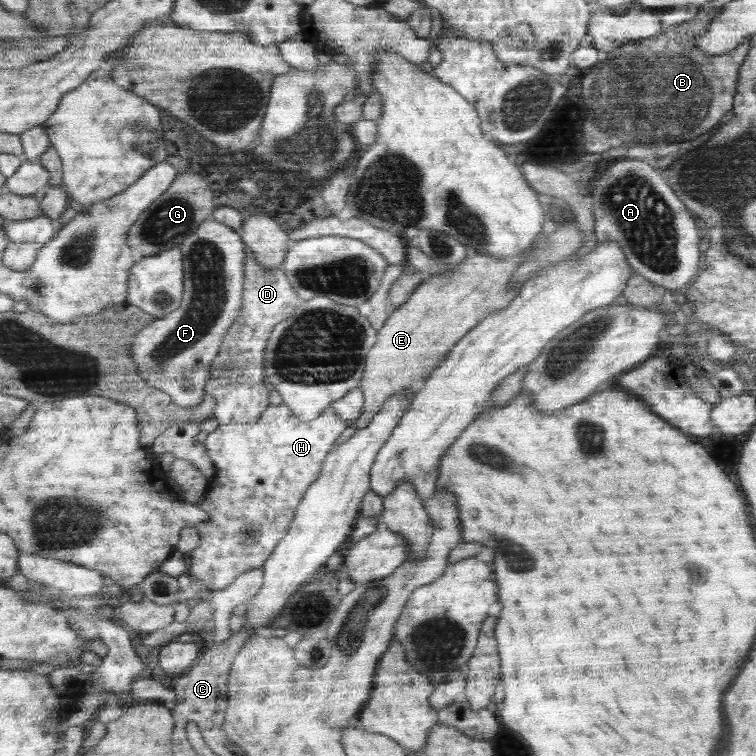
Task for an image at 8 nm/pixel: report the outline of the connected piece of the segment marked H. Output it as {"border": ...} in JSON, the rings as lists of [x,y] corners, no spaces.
{"border":[[[283,403],[264,411],[254,423],[223,424],[209,433],[203,444],[208,456],[218,467],[218,472],[210,480],[212,486],[207,493],[207,500],[198,505],[210,514],[210,521],[195,526],[201,540],[198,547],[188,555],[189,576],[202,582],[206,591],[219,591],[244,571],[262,568],[275,548],[286,538],[303,497],[323,474],[327,455],[334,450],[332,445],[346,430],[348,423],[336,416],[331,407],[314,420],[300,420],[300,416],[296,416],[296,412]]]}

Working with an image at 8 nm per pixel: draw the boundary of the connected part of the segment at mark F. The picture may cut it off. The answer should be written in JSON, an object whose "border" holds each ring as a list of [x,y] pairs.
{"border":[[[208,218],[201,222],[179,247],[183,249],[184,268],[188,268],[188,292],[184,292],[184,302],[181,302],[171,315],[163,319],[157,318],[155,323],[144,328],[136,336],[134,348],[131,350],[146,381],[166,391],[178,406],[192,408],[203,402],[212,362],[215,362],[227,332],[238,318],[242,292],[245,291],[247,246],[238,231],[220,221]]]}

